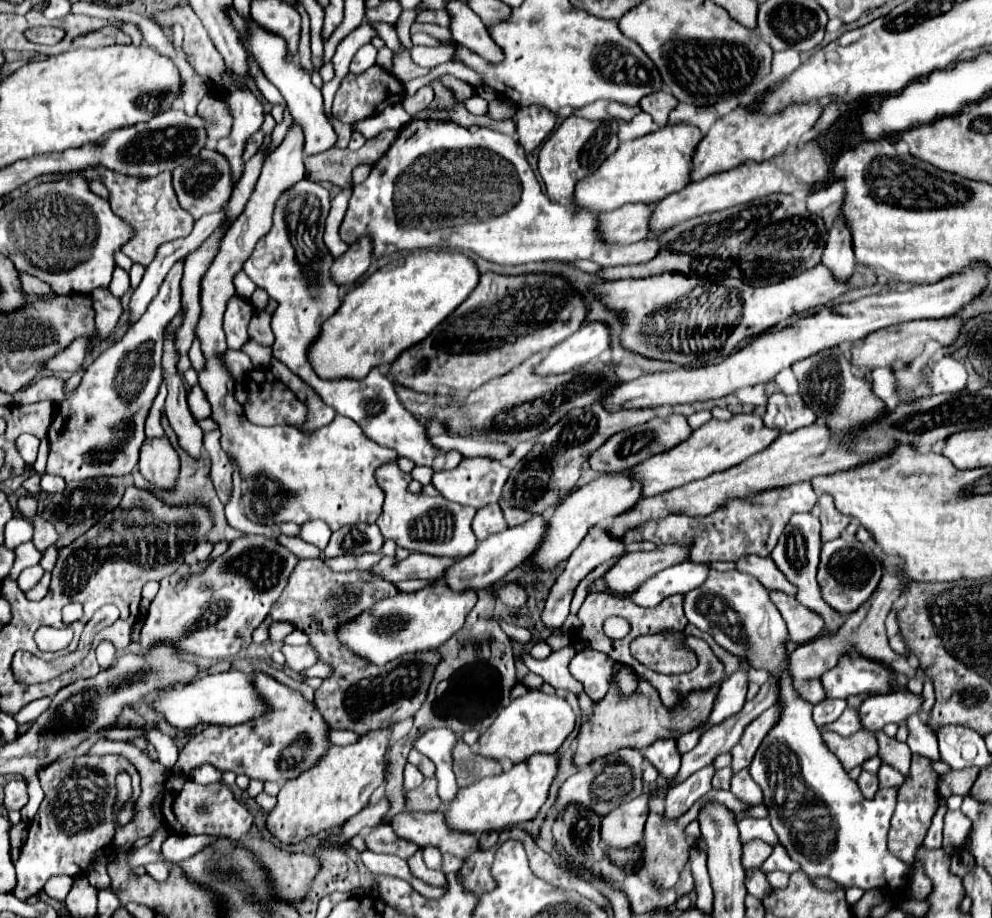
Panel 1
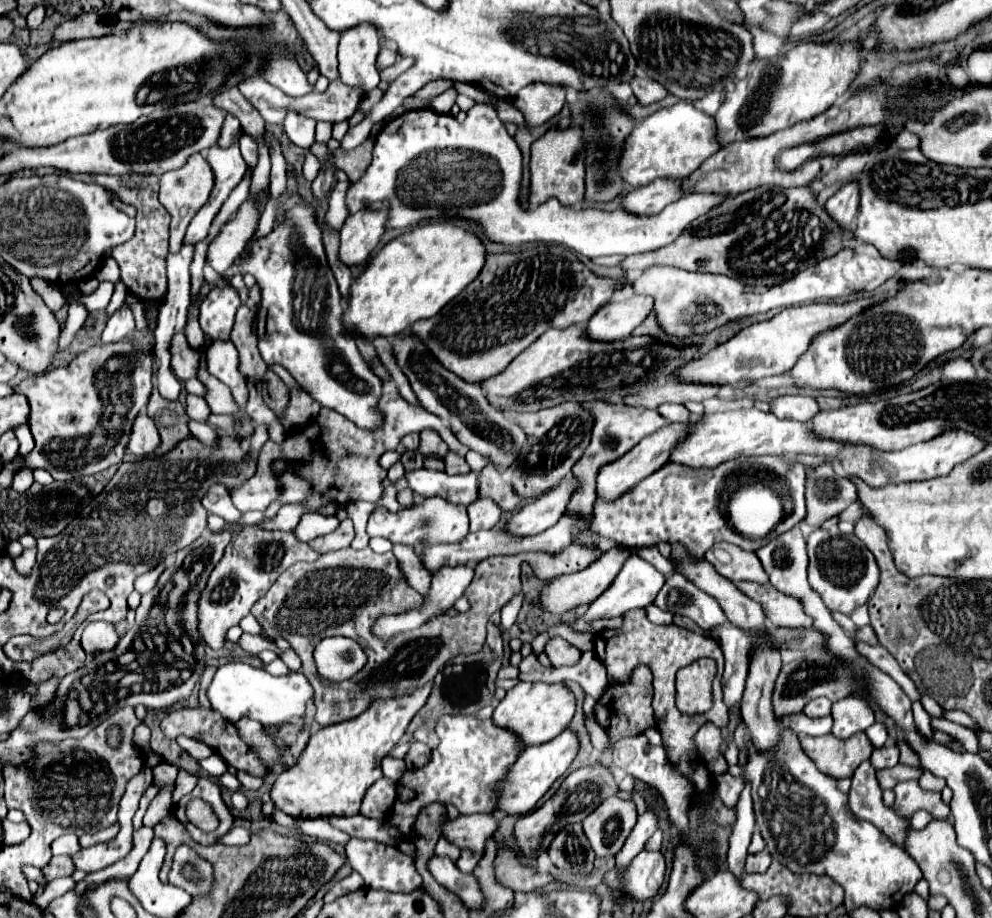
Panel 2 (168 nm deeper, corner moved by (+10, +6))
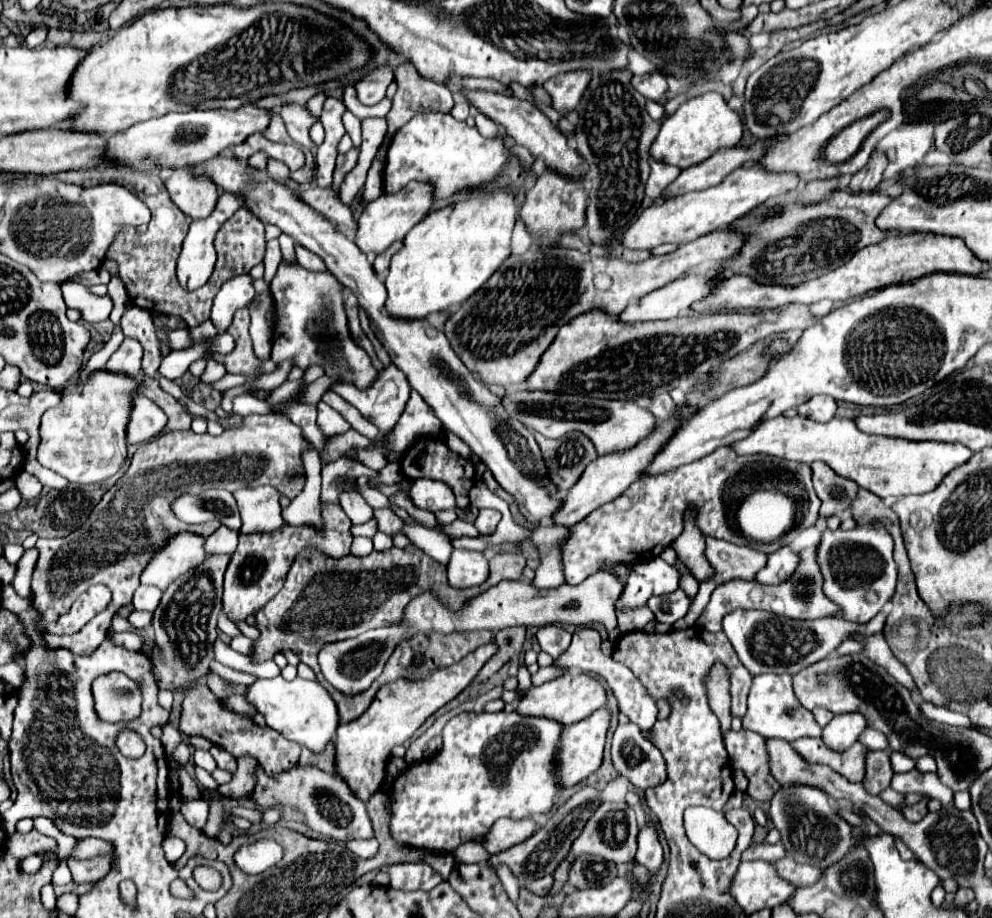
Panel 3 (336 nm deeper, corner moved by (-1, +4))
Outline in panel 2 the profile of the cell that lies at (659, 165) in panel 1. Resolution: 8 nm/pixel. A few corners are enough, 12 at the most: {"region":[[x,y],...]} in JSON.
{"region":[[689,101],[623,141],[629,187],[685,179],[719,151],[713,117]]}

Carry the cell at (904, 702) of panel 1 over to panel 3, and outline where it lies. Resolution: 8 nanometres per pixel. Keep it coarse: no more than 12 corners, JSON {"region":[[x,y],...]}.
{"region":[[836,715],[822,741],[846,751],[866,729],[862,715]]}

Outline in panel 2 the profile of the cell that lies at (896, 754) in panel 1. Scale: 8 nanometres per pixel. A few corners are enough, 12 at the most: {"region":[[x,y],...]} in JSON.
{"region":[[917,781],[895,785],[893,809],[909,819],[925,809],[949,819],[941,793],[919,789]]}

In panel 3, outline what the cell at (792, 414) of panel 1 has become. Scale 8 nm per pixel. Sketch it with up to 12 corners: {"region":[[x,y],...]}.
{"region":[[816,395],[802,403],[798,413],[814,421],[830,421],[838,401]]}

